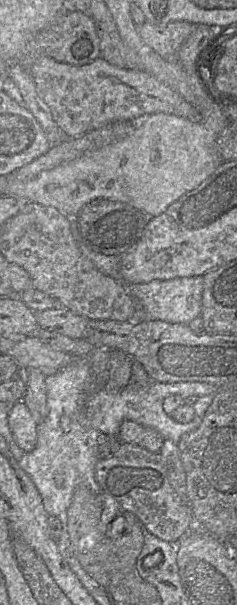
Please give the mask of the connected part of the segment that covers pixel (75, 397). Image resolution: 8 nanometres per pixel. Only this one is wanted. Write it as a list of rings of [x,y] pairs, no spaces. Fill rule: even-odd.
[[[88,357],[76,358],[66,367],[60,369],[53,375],[45,376],[47,391],[47,415],[41,423],[38,424],[37,443],[35,448],[25,453],[18,460],[19,466],[31,478],[33,482],[42,482],[46,491],[48,491],[51,505],[54,509],[60,509],[60,506],[69,508],[75,489],[80,485],[85,485],[94,494],[103,495],[95,477],[95,466],[99,460],[99,445],[110,436],[117,436],[120,426],[124,421],[133,421],[144,427],[156,430],[164,439],[170,439],[175,443],[180,438],[193,430],[196,430],[202,418],[195,416],[189,423],[179,423],[172,419],[163,409],[163,401],[169,396],[180,395],[186,397],[201,397],[215,395],[218,387],[204,382],[178,382],[178,383],[160,383],[152,382],[143,388],[123,388],[120,390],[109,387],[95,387],[95,378],[92,374],[92,368],[88,363]]]

